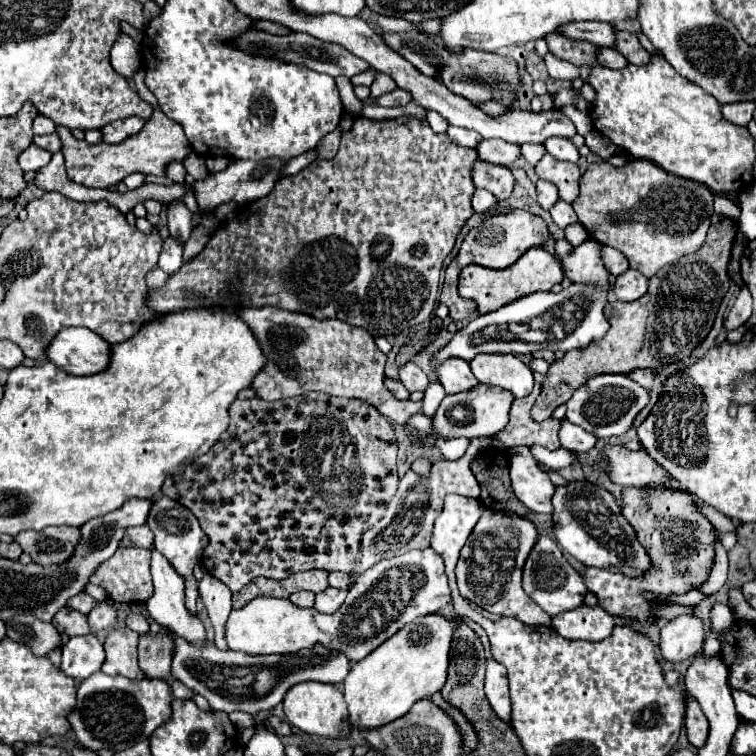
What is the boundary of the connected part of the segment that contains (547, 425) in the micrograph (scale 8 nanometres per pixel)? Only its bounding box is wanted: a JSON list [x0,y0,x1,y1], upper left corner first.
[497,382,561,450]

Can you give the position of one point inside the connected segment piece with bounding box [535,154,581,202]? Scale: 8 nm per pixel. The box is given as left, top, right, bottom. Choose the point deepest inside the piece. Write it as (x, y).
(564, 175)

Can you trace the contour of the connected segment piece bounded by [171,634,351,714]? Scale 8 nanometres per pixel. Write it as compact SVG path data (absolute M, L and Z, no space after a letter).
M173 634L175 638L175 654L171 674L181 680L189 690L209 700L213 710L219 712L247 712L257 714L259 710L273 710L283 702L287 690L299 682L329 682L339 684L345 680L351 662L339 654L331 654L329 650L303 650L303 654L291 656L255 656L245 652L221 652L213 642L207 642L207 648L195 650L187 646L183 638Z

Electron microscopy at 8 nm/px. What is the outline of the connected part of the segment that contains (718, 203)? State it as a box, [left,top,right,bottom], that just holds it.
[715,194,739,218]

